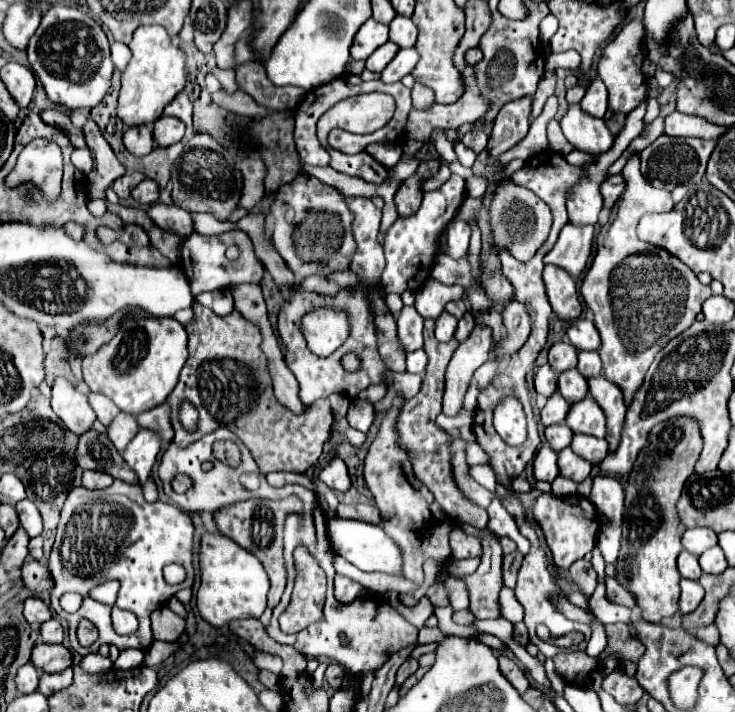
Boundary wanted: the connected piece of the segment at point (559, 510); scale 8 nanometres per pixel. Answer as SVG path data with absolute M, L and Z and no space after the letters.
M549 492L541 494L533 506L533 518L545 534L545 542L553 554L555 566L561 568L563 572L567 572L575 560L579 560L587 552L591 552L597 542L599 514L597 514L595 506L589 502L589 498L583 498L579 494L567 496L567 498L557 498Z

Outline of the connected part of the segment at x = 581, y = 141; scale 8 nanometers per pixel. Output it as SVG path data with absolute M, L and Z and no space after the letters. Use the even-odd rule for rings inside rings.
M571 104L561 120L565 138L583 152L603 154L613 146L613 134L607 130L605 122L585 114L579 104Z

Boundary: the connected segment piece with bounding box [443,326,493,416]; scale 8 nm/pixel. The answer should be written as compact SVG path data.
M475 326L465 342L455 350L447 368L447 388L443 398L443 412L453 416L463 406L463 396L469 388L473 372L489 360L489 348L493 344L489 326Z

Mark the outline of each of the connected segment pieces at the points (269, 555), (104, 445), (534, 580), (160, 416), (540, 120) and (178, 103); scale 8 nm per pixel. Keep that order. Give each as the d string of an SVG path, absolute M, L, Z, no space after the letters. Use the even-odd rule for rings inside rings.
M245 500L245 502L237 502L231 504L227 508L217 510L215 516L215 524L219 528L221 534L225 534L227 538L231 538L233 542L237 542L241 548L245 548L247 552L251 552L253 556L257 556L269 576L271 582L271 590L269 590L269 608L275 608L281 600L283 588L285 588L285 568L283 568L283 522L289 514L287 508L277 508L281 510L281 514L275 514L275 502L273 500Z
M95 430L83 434L77 444L75 460L83 470L99 470L123 482L139 484L135 472L123 462L123 456L115 450L107 434L97 434Z
M503 498L501 502L503 502L505 508L509 510L509 514L517 520L517 526L519 526L521 534L523 534L525 538L529 538L529 542L531 542L531 552L529 552L529 554L525 556L525 560L523 560L523 566L521 566L521 570L519 570L519 580L517 580L517 586L515 586L515 596L517 596L517 600L521 602L521 606L525 608L525 626L529 628L529 640L539 648L539 652L541 652L545 658L553 658L555 654L559 654L559 648L557 648L557 646L547 644L547 642L541 642L541 640L535 636L535 626L537 626L537 624L545 624L545 626L551 630L551 636L553 636L553 638L565 636L565 634L569 634L569 632L581 632L581 634L585 636L585 640L583 640L581 644L577 644L577 646L571 646L569 650L585 650L587 640L589 640L589 636L591 636L591 628L589 628L587 624L579 624L579 622L567 620L563 614L559 614L559 612L555 610L553 602L549 600L549 594L551 594L551 592L557 592L557 582L555 582L555 578L553 578L553 576L549 574L549 570L547 570L547 556L545 556L545 550L541 548L541 544L539 544L539 540L537 540L537 536L535 536L535 530L525 522L523 506L521 506L515 498Z
M161 404L153 410L139 414L137 422L139 422L141 428L147 428L147 430L159 434L163 438L163 442L169 444L173 440L173 428L171 428L171 422L169 422L169 406L167 404Z
M551 96L551 98L545 102L543 112L541 112L535 120L531 120L529 134L523 138L523 142L519 142L519 146L515 146L513 150L501 154L501 156L499 156L499 162L501 162L501 164L507 164L507 162L511 162L513 158L523 158L523 160L527 160L527 158L537 156L537 152L545 152L545 150L547 150L547 144L549 144L549 142L547 142L545 128L547 128L547 124L555 118L557 108L559 108L557 96Z
M185 92L177 94L175 100L165 108L165 116L175 116L179 118L187 128L191 128L191 112L193 112L193 106L191 106L191 100Z

